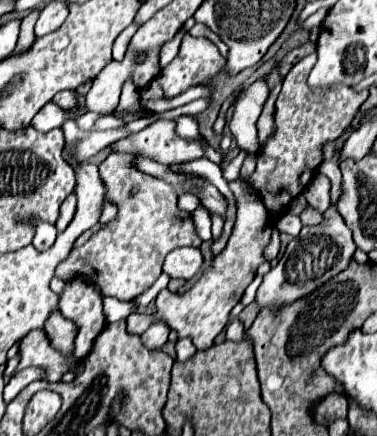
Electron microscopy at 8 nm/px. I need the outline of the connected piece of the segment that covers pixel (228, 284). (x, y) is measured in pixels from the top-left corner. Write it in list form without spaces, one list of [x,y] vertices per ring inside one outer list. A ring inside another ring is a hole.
[[[243,180],[229,182],[235,198],[237,198],[237,222],[233,226],[233,234],[227,242],[227,248],[213,260],[213,264],[201,274],[201,278],[189,288],[185,294],[173,294],[167,288],[159,292],[155,306],[155,314],[131,314],[127,318],[127,332],[141,336],[141,332],[153,324],[155,320],[167,320],[169,326],[179,334],[179,338],[191,338],[197,350],[207,350],[213,346],[215,336],[227,326],[231,308],[241,300],[245,288],[257,272],[257,266],[265,262],[263,250],[271,238],[271,226],[267,224],[267,210]]]

